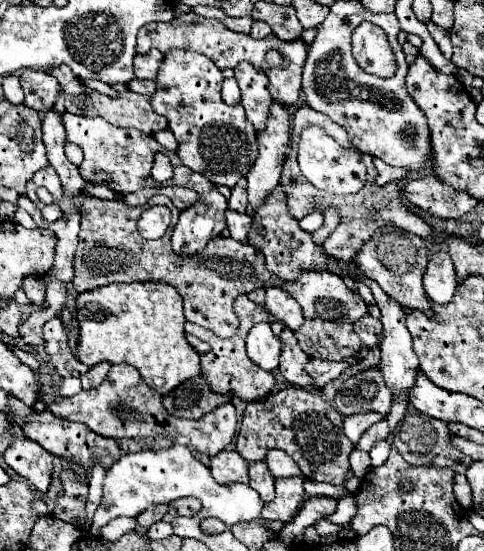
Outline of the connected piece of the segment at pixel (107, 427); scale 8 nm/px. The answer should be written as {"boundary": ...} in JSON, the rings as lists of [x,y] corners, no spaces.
{"boundary":[[[113,365],[107,379],[97,389],[81,391],[67,399],[55,399],[47,407],[53,415],[59,415],[67,421],[79,421],[85,423],[91,431],[103,437],[167,437],[179,445],[187,445],[197,449],[199,453],[205,453],[209,457],[223,451],[235,437],[237,431],[237,415],[233,403],[225,403],[211,411],[209,415],[201,419],[181,419],[167,413],[167,409],[161,403],[161,395],[147,387],[139,375],[137,369],[131,365]]]}

